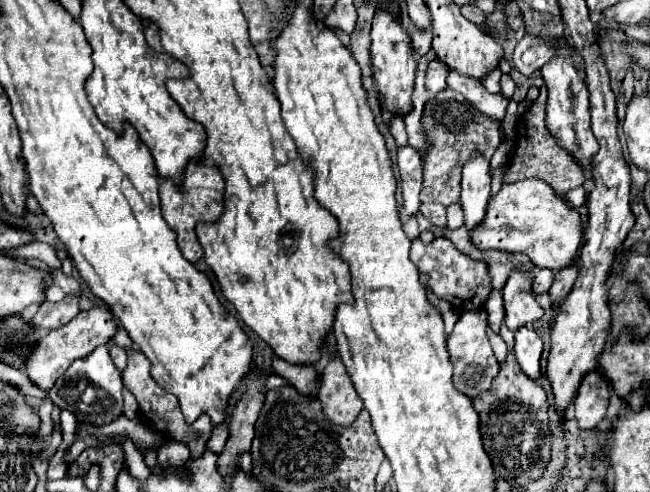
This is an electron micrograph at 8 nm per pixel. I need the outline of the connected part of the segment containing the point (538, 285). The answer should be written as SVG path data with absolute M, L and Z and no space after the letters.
M549 269L537 271L537 275L533 279L533 291L535 293L547 293L549 287L551 287L551 283L553 283L553 279L555 279L553 271L549 271Z

